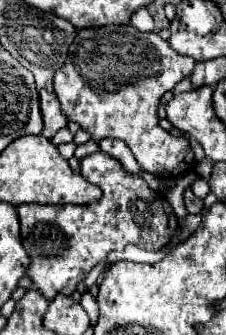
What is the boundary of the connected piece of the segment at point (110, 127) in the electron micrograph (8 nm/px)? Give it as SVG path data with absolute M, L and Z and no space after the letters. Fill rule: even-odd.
M105 25L99 29L79 29L67 55L67 65L55 73L55 95L61 103L61 111L67 121L79 123L91 139L101 141L105 137L121 139L129 145L139 165L157 177L175 177L193 167L193 151L185 137L171 137L161 129L157 119L157 107L161 97L171 91L181 79L189 77L195 67L191 57L179 55L171 45L155 31L141 33L133 25Z

